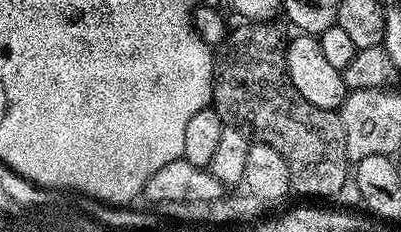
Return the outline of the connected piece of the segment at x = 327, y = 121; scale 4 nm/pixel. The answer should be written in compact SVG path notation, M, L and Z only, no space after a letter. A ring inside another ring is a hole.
M244 21L243 26L239 26L230 31L227 41L223 43L215 58L215 77L216 80L211 86L211 106L221 116L221 120L228 126L234 126L237 130L246 132L254 141L269 144L269 148L277 148L277 152L281 152L285 164L289 164L289 176L291 177L291 189L297 195L304 194L307 200L323 200L319 198L331 198L334 194L339 194L343 190L343 185L349 182L349 159L345 152L345 128L343 120L334 110L322 110L313 104L309 104L309 100L305 100L305 96L301 96L301 92L297 92L297 88L293 88L293 80L289 80L287 75L287 42L283 34L278 30L275 22L248 22Z

